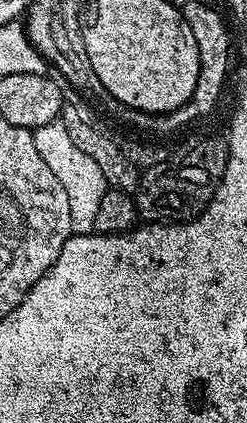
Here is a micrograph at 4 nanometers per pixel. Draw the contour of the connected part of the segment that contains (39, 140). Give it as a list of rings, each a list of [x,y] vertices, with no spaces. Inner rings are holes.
[[[61,120],[44,124],[32,133],[40,157],[55,174],[56,180],[60,180],[60,185],[68,196],[68,212],[72,212],[73,233],[91,233],[96,224],[96,216],[100,212],[100,200],[104,200],[104,192],[108,188],[104,172],[100,172],[100,164],[96,164],[96,160],[92,160],[92,156],[86,155],[81,148],[76,148],[72,136],[68,136],[68,128],[64,128]]]

